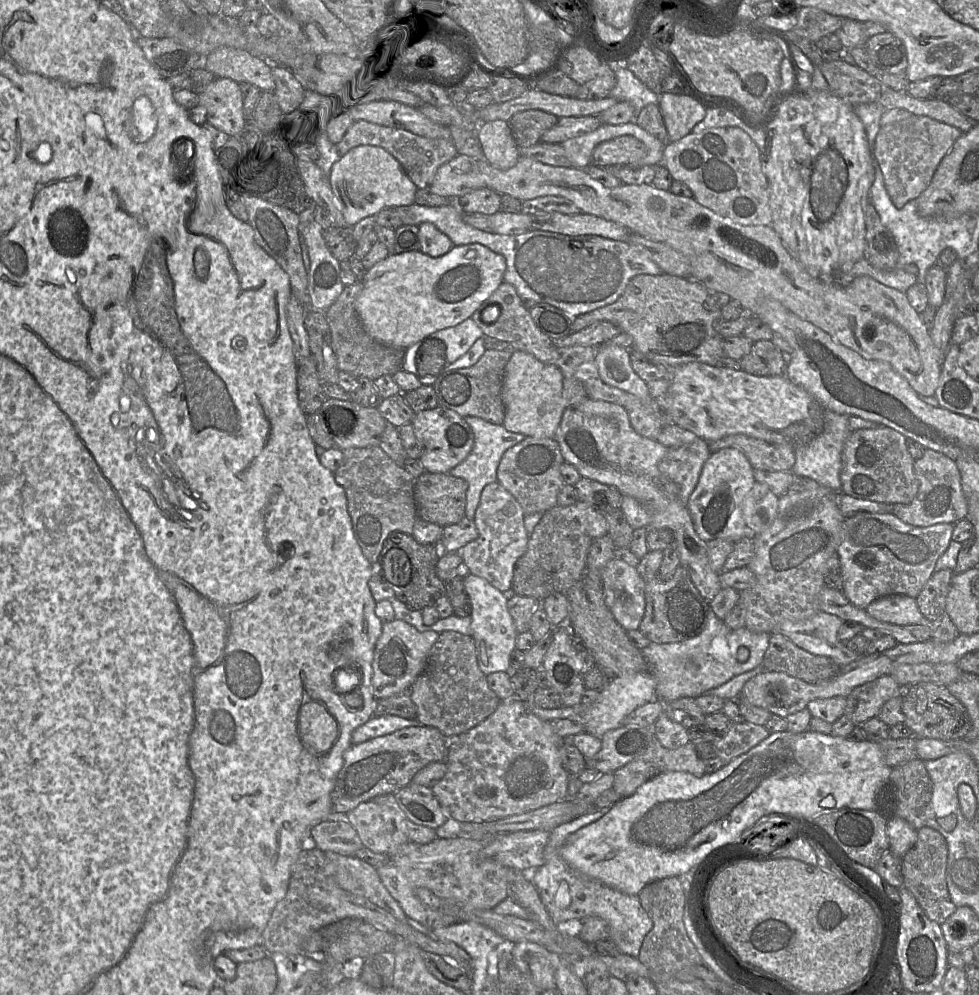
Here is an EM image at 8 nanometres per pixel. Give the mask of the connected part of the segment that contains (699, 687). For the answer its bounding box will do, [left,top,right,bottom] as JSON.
[641,607,770,702]

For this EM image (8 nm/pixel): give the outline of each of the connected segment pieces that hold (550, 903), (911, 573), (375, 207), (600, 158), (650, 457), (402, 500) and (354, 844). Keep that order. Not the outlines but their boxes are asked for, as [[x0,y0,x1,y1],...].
[[530,810,653,958],[837,513,954,609],[330,145,418,227],[592,135,647,166],[554,398,721,602],[334,446,417,575],[310,819,365,857]]

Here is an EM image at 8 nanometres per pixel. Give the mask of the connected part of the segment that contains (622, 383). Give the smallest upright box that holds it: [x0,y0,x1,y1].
[596,343,652,402]

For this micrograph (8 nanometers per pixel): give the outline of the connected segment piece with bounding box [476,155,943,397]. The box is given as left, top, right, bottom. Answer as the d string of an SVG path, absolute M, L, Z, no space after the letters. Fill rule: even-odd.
M521 156L519 157L517 163L506 170L500 170L491 166L484 159L477 159L477 166L483 175L483 180L486 183L486 187L490 188L500 195L509 194L515 198L520 199L521 201L533 199L540 196L562 196L570 201L572 201L579 209L580 213L592 214L601 218L604 218L609 221L616 222L624 227L626 227L631 233L639 234L647 239L663 242L674 248L675 250L682 253L690 262L691 265L691 277L694 280L701 282L709 291L715 292L724 292L728 294L731 299L738 300L743 308L750 315L756 315L758 306L765 299L775 299L779 301L783 306L788 310L799 316L801 319L811 322L815 326L821 328L826 333L828 333L836 342L839 344L850 348L851 350L857 352L863 358L868 360L880 360L885 361L892 366L900 375L902 375L909 385L916 391L917 394L921 396L934 396L935 391L938 387L940 381L940 375L942 371L943 362L941 360L941 352L934 345L932 338L930 336L929 330L922 321L920 314L910 305L907 296L904 292L900 292L894 288L885 286L878 281L874 280L869 276L859 276L855 278L850 284L846 286L839 286L838 284L831 283L828 281L821 280L812 274L810 274L800 262L790 253L780 236L772 228L771 225L743 225L731 220L728 217L723 217L715 211L701 205L695 200L694 197L685 197L672 193L670 190L658 189L653 184L621 184L614 188L609 188L604 186L600 181L592 178L585 169L574 168L574 167L558 167L544 164L535 159Z

